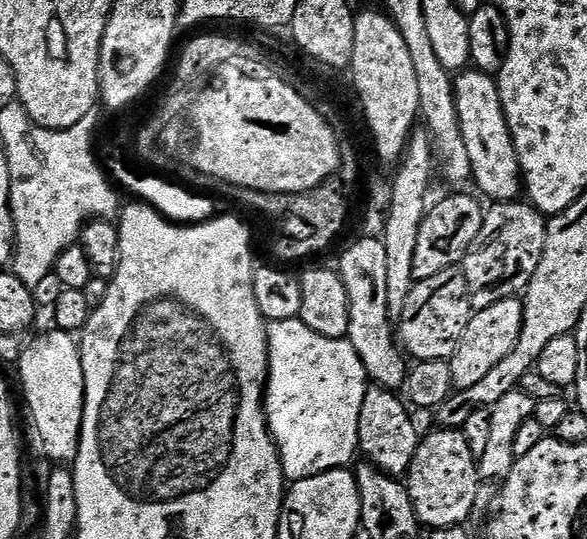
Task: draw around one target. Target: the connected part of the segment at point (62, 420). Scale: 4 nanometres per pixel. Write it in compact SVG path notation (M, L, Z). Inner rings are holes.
M52 330L24 345L19 367L25 404L33 415L41 448L53 462L72 462L77 456L85 409L85 379L78 341L68 332Z

